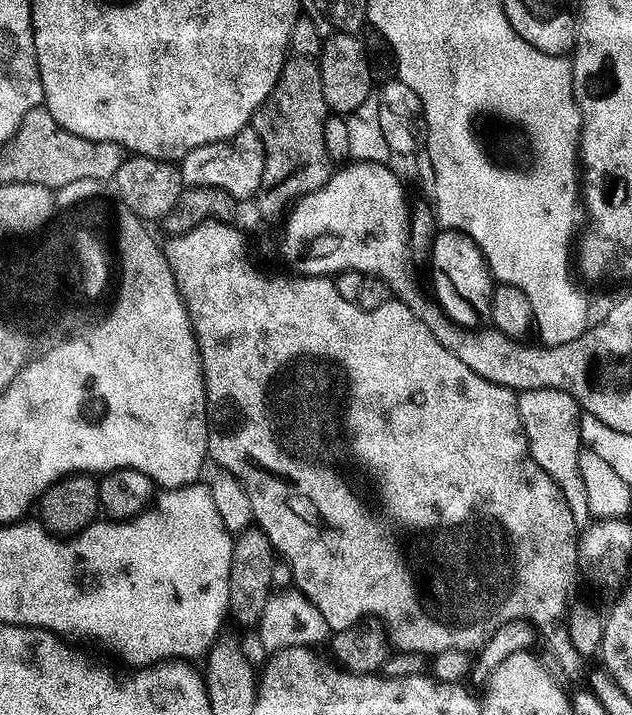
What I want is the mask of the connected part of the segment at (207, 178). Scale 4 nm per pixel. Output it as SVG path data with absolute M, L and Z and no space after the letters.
M251 126L243 128L228 140L203 144L184 155L178 164L180 176L188 186L214 186L226 190L237 198L255 197L262 182L264 169L264 147L260 136Z

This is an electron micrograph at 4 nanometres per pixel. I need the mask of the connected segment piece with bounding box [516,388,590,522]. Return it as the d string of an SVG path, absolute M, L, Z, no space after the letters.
M553 388L521 392L517 395L516 401L524 433L528 436L528 449L534 462L538 462L538 466L542 466L542 470L546 470L546 474L550 474L550 478L558 482L558 490L562 490L562 498L566 498L566 506L570 506L570 514L574 514L576 521L587 521L590 515L586 489L578 470L578 458L582 449L580 438L582 409L580 405L570 393L559 392Z

